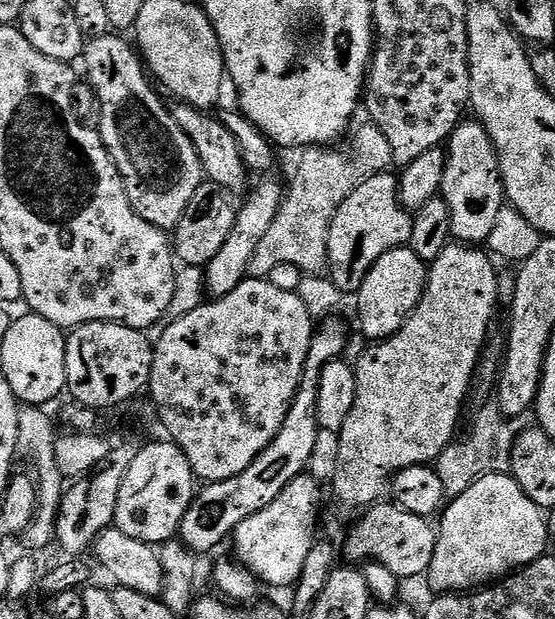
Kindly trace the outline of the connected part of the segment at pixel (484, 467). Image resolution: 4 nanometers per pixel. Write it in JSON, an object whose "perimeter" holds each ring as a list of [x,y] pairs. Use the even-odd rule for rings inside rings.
{"perimeter":[[[498,406],[483,408],[471,420],[471,429],[451,441],[443,453],[433,461],[437,478],[441,478],[441,486],[445,486],[448,498],[465,493],[478,479],[485,475],[501,475],[510,473],[513,442],[519,436],[521,428],[514,419],[504,416]]]}

